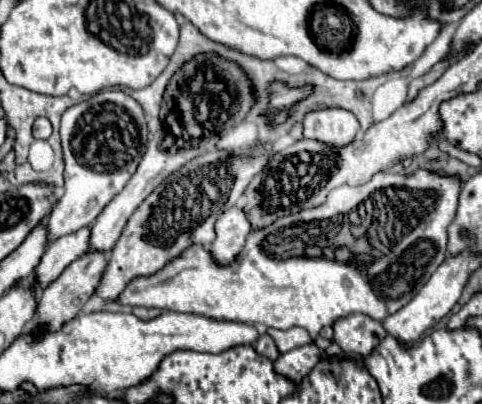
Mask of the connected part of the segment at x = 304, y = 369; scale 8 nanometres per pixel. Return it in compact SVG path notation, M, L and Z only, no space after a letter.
M307 344L307 346L301 346L301 348L281 354L273 362L273 370L297 384L297 382L301 382L301 378L305 378L305 374L309 374L309 370L321 358L323 358L323 352L315 344Z

